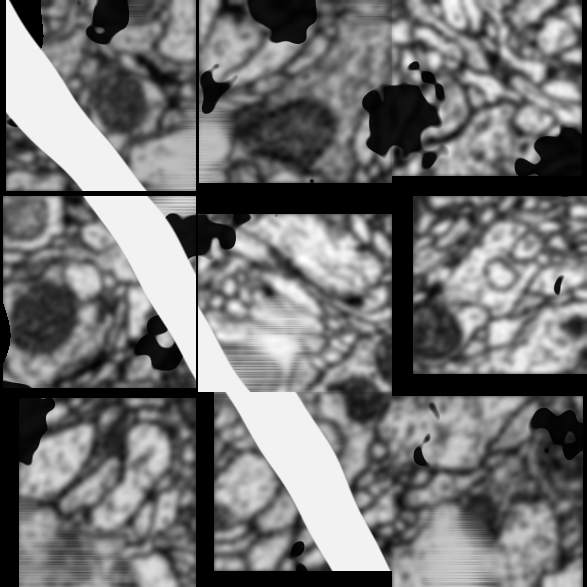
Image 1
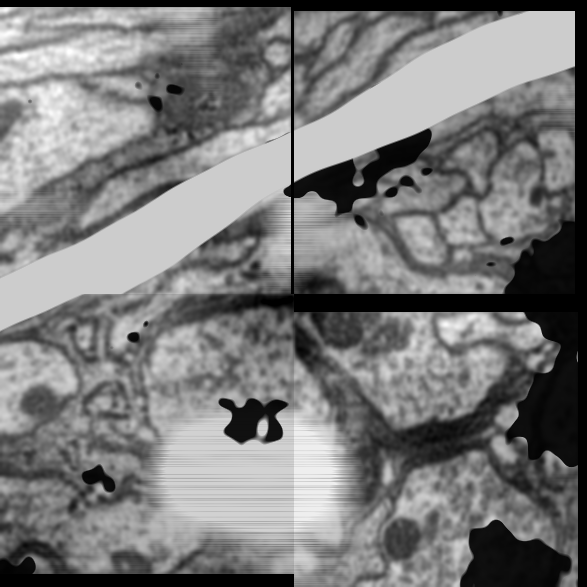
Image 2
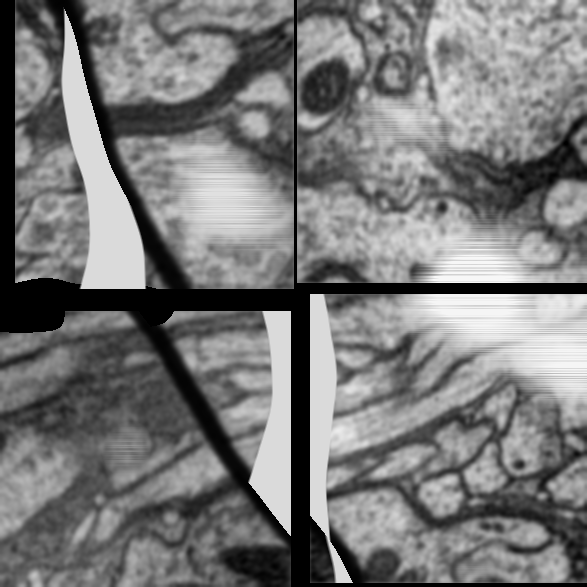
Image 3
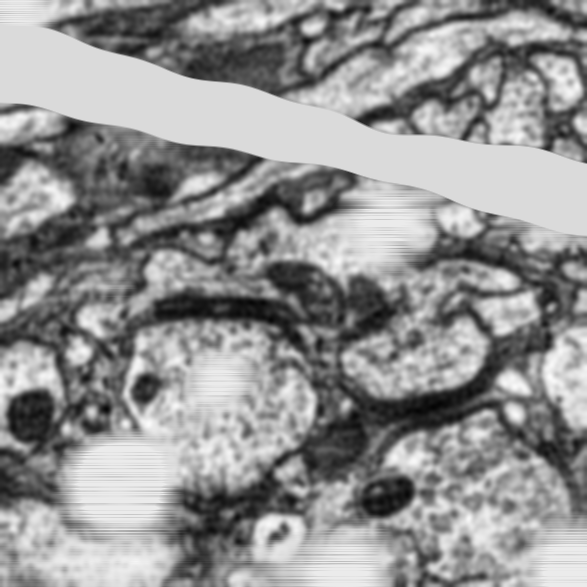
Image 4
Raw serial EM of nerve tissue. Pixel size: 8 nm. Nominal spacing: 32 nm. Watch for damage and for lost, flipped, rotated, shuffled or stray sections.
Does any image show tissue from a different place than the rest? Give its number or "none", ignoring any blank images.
1

